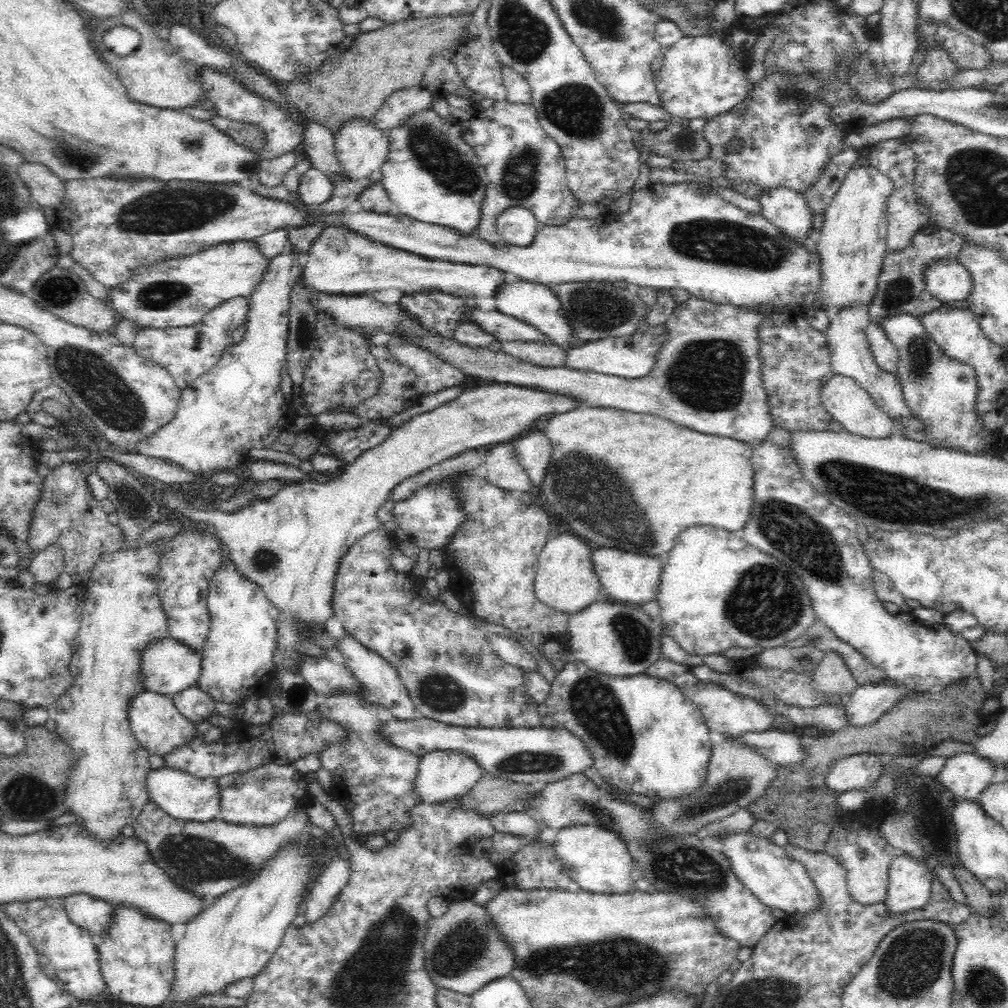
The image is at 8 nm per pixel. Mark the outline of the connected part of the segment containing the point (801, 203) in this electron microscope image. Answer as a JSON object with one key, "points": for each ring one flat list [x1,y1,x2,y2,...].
{"points":[[776,188,759,198,761,215,786,237,786,240,802,245,810,236,814,214,802,195,788,188]]}

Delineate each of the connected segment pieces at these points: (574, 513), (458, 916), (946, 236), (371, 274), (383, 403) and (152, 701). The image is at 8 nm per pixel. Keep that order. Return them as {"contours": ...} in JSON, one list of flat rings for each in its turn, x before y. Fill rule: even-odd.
{"contours":[[[582,404,567,413,553,415,542,432,550,439,552,456,546,474,544,474,544,480,540,482,537,490,542,491,542,494,548,498,548,502,556,508,556,512,568,520,572,532,576,536,582,536,583,540,588,540,587,543,591,548,594,546,612,546,618,550,663,559,668,550,674,546,674,538,690,526,706,525,728,532,736,532,742,531,748,516,750,516,753,498,752,484,754,484,754,469,751,465,753,450,744,442,733,438,696,434,694,430,677,426,662,417,656,418,653,414,632,413,616,408,591,407,586,404]],[[468,899,454,901,454,904,440,918,432,918,428,922,423,947,424,968,437,988,451,990,466,996,472,996,493,980,508,976,510,970,514,968,512,949,500,937,492,921,488,921,486,909]],[[936,225,924,226,918,234,915,234,910,244,901,251,886,253,883,269,878,280,878,288,868,310,868,316,872,321,879,321,897,314,910,314,921,317,932,310,940,308,941,302,934,298,926,287,927,268,936,261,944,259,957,260,960,249,965,243,959,234,946,230]],[[330,227,320,233,303,260,301,274,312,292,368,295,386,303,399,302,408,294,442,292,473,298,482,310,495,310,495,296,505,284,504,272,496,267,426,258,375,243,344,227]],[[370,339,368,340,367,345,370,353,375,356,381,371,385,374,385,379,381,382,376,394,372,394,370,398,367,398,362,402,358,402,358,404,352,406,352,408,345,408,343,404,336,404,336,406,332,406,328,412,353,412,360,418,368,418,371,421,385,421,388,418,392,418,395,414,410,408,410,406,416,403,417,399,420,398,418,394,415,394,416,375,411,368,408,368,396,361,386,346,377,345]],[[151,691,140,692,132,698,128,704,128,720,130,730,140,745,150,754,157,754,161,757,180,746,186,746,198,734,194,723,180,714,170,696]]]}

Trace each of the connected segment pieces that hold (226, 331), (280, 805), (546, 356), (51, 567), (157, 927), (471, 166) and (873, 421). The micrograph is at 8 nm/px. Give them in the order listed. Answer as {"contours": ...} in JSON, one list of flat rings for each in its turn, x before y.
{"contours":[[[236,296,212,309,198,324,176,328,140,328,133,347,136,352,164,367,170,373,175,385,184,390,197,378,216,366,224,348,232,344,232,332,247,320,249,311,248,296]],[[268,764,261,768,256,768,250,772,241,774,234,778,232,785,224,787,220,792,220,808,217,818,233,825,250,825,250,826,272,826,281,820,284,820,296,806,297,802,302,800,306,794,306,778,294,766,277,766]],[[539,340,501,341,501,350,519,358,524,362,530,362,536,366,562,366,566,360,567,351,563,347,552,342,540,342]],[[52,545,31,559,26,570,34,576,36,584,53,586,56,578,65,571,64,565,62,549,58,545]],[[114,906,116,916,109,931,95,940,99,950,99,965,106,983,106,994,114,996,116,1000,132,1006,160,1006,162,1002,169,1002,172,978,174,978,175,943,170,937,170,925,152,917,148,917,137,908]],[[427,110,419,112,403,127,391,130,386,135,390,142,389,156,379,174,382,176,381,185,393,204,393,213,418,222,441,226,464,236,474,235,480,225,488,180,473,148,463,139,460,121,452,116,443,119,435,111]],[[834,375,822,389,821,401,830,420,838,422,844,431,864,438,888,438,896,421,890,418,858,383,847,376]]]}

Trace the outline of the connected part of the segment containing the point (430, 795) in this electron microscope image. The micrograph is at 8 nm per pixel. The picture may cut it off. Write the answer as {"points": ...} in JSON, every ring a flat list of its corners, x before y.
{"points":[[435,750,419,758,414,791,418,803,435,805,463,797,479,781,479,765,468,756,454,751]]}

